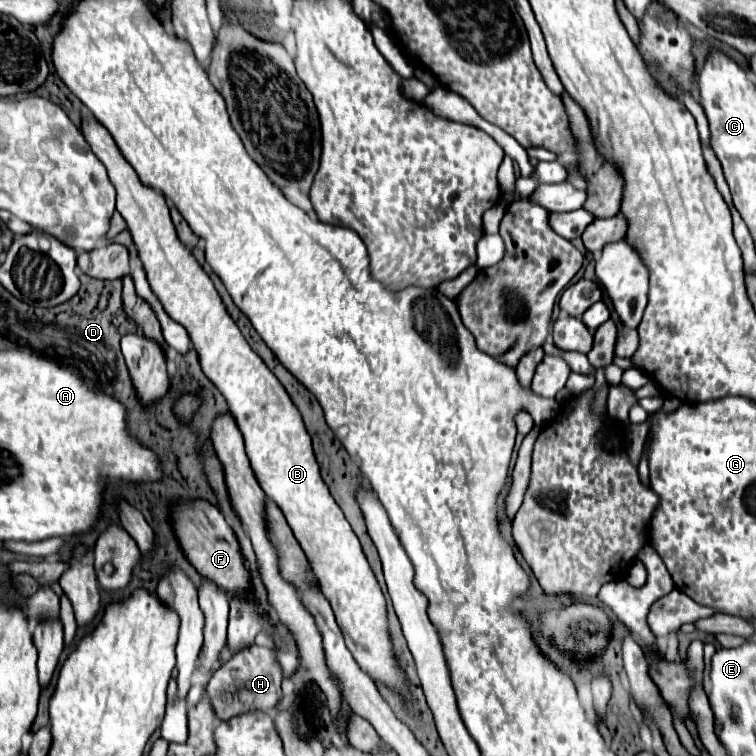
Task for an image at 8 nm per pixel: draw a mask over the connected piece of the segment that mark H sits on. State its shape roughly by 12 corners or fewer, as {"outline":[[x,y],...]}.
{"outline":[[253,644],[213,674],[219,720],[275,708],[281,666]]}

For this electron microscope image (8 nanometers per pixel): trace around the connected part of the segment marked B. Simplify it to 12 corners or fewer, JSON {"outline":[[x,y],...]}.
{"outline":[[107,128],[83,134],[151,290],[225,396],[349,652],[411,706],[385,596],[297,406]]}

